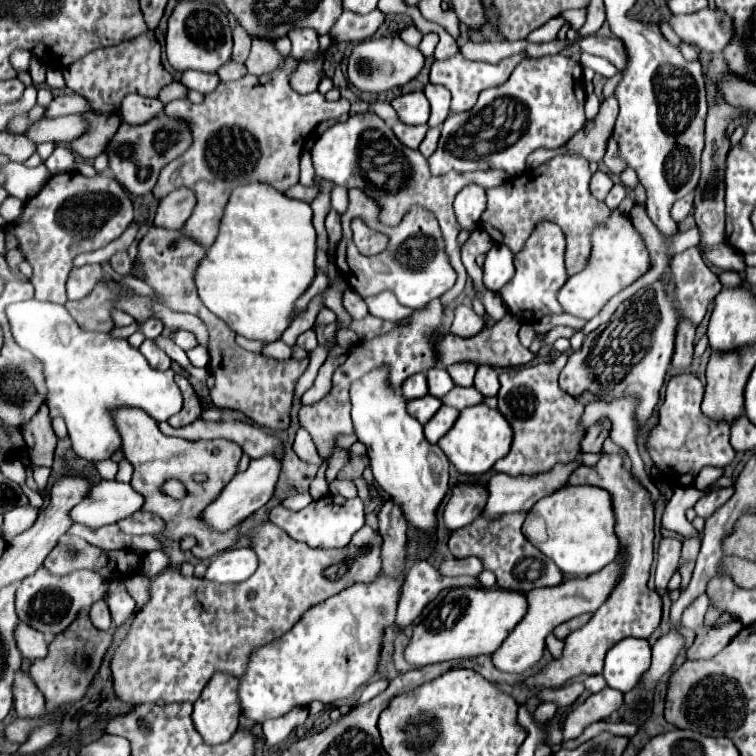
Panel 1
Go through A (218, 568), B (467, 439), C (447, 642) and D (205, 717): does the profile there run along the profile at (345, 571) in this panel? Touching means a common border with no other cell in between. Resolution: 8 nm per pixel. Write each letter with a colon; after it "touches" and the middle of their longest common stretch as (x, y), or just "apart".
A: touches (238, 581)
B: apart
C: apart
D: touches (209, 681)

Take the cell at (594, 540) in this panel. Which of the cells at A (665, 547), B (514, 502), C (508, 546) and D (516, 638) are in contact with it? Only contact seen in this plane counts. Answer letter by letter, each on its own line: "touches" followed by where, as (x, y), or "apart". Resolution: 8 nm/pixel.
A: apart
B: touches (545, 496)
C: touches (539, 549)
D: touches (592, 573)

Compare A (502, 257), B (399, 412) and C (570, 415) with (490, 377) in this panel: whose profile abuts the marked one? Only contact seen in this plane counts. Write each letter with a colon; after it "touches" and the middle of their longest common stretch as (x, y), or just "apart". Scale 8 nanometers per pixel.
A: apart
B: apart
C: touches (499, 385)

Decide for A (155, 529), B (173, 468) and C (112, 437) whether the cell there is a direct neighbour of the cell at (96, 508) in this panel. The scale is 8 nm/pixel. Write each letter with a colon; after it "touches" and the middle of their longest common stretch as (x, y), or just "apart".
A: touches (128, 515)
B: touches (139, 493)
C: apart

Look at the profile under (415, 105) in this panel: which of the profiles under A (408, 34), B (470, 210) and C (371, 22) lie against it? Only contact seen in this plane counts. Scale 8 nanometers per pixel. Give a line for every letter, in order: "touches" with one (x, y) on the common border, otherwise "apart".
A: apart
B: apart
C: apart

